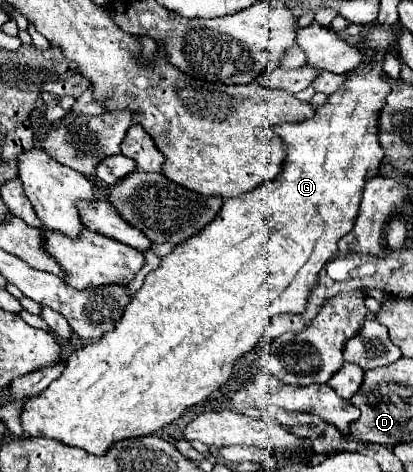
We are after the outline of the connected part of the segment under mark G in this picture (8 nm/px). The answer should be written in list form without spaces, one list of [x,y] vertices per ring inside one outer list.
[[[373,25],[369,31],[363,33],[363,45],[361,45],[361,53],[363,53],[363,63],[369,61],[369,53],[367,51],[377,51],[377,63],[371,67],[371,69],[365,69],[365,67],[359,67],[355,71],[349,73],[349,79],[343,87],[339,87],[333,95],[327,97],[327,103],[317,107],[315,111],[315,117],[311,119],[305,119],[305,121],[297,121],[297,123],[283,123],[279,127],[275,127],[275,133],[283,139],[285,147],[287,147],[287,159],[293,159],[293,163],[285,163],[281,175],[277,175],[275,179],[255,187],[253,191],[247,191],[243,195],[237,195],[237,197],[231,197],[231,199],[225,199],[223,201],[223,207],[217,215],[217,219],[205,227],[201,233],[197,233],[195,237],[187,239],[185,243],[177,245],[173,249],[173,253],[169,253],[167,257],[161,259],[161,265],[151,271],[147,277],[145,277],[145,283],[143,287],[131,297],[129,305],[125,307],[125,313],[121,317],[121,321],[115,325],[113,331],[109,331],[107,335],[103,335],[101,339],[73,351],[69,357],[67,357],[67,367],[63,371],[63,375],[59,379],[55,379],[41,395],[33,397],[27,401],[23,413],[21,413],[21,421],[23,421],[23,429],[25,433],[29,433],[31,437],[51,437],[51,439],[57,439],[65,445],[75,445],[75,447],[81,447],[93,455],[103,455],[115,441],[119,439],[129,439],[129,437],[141,437],[141,435],[151,435],[153,431],[161,429],[163,425],[175,421],[187,407],[191,405],[197,405],[201,403],[203,399],[207,399],[215,389],[219,389],[227,379],[229,375],[233,373],[233,365],[235,361],[245,355],[247,351],[251,351],[259,339],[263,337],[265,333],[265,327],[269,325],[269,321],[281,313],[287,313],[287,315],[299,315],[301,311],[305,311],[307,307],[307,301],[309,301],[309,295],[311,291],[315,291],[317,287],[317,281],[319,281],[319,271],[323,269],[323,265],[327,261],[333,259],[333,255],[337,253],[337,241],[347,235],[351,229],[353,229],[353,223],[355,223],[355,215],[359,211],[359,203],[361,203],[361,191],[363,191],[363,183],[365,183],[365,177],[371,177],[375,175],[381,159],[383,159],[383,149],[377,141],[377,113],[383,109],[385,105],[385,95],[389,93],[389,83],[383,81],[383,67],[381,67],[381,59],[387,51],[395,49],[393,43],[395,43],[395,37],[397,37],[397,31],[395,29],[381,29],[379,25]]]

